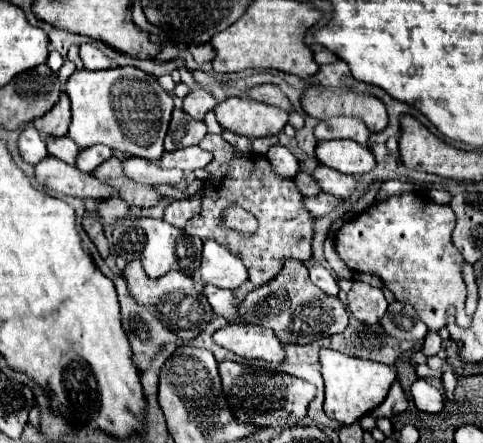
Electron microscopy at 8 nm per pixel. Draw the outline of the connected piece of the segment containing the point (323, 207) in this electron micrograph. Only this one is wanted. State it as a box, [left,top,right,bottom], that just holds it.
[303,192,343,216]

